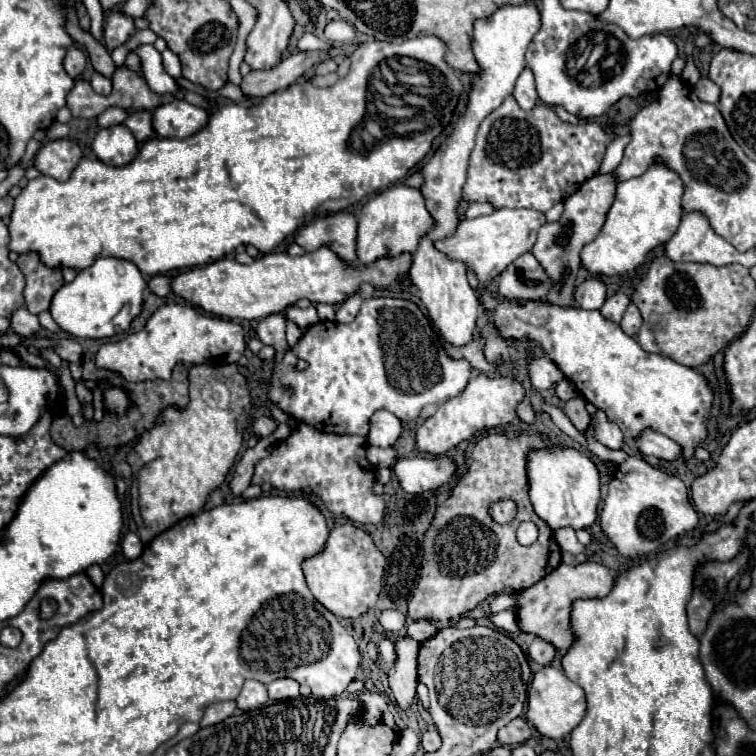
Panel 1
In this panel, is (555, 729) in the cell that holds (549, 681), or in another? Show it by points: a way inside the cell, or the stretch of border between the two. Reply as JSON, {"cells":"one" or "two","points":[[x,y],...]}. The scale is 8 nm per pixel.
{"cells":"one","points":[[557,703]]}

